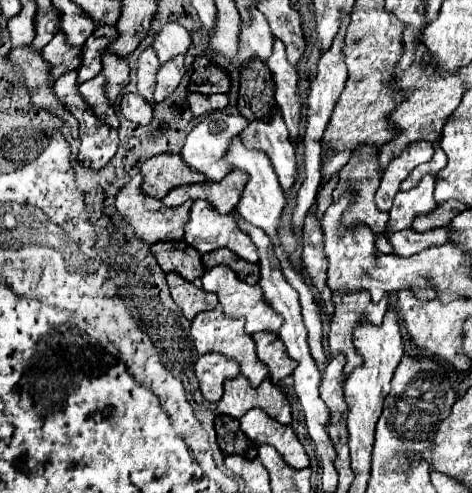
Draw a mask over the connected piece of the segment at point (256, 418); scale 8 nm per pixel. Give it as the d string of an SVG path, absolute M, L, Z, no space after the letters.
M250 409L246 415L240 417L240 429L248 439L256 445L272 445L282 455L282 459L292 469L308 467L308 455L302 449L298 437L294 435L290 425L280 425L278 421L270 419L262 409Z

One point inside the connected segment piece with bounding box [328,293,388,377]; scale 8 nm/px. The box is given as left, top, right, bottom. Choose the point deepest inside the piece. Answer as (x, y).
(349, 312)

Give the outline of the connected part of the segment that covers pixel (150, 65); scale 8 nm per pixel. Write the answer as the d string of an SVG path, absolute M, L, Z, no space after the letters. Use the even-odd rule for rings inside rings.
M144 49L138 55L136 61L136 79L138 79L138 95L142 95L144 99L152 99L154 93L154 83L156 83L156 69L158 69L160 61L156 59L156 53L152 53L152 49Z

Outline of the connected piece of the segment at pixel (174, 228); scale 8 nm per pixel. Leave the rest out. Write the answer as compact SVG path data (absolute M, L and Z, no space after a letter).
M136 175L120 189L120 193L116 195L118 213L134 229L136 237L140 237L148 245L162 243L162 241L180 241L182 235L184 235L184 215L186 215L186 221L188 221L188 213L190 213L192 201L186 201L180 207L164 207L158 199L142 195L140 193L140 185L142 185L142 175Z

